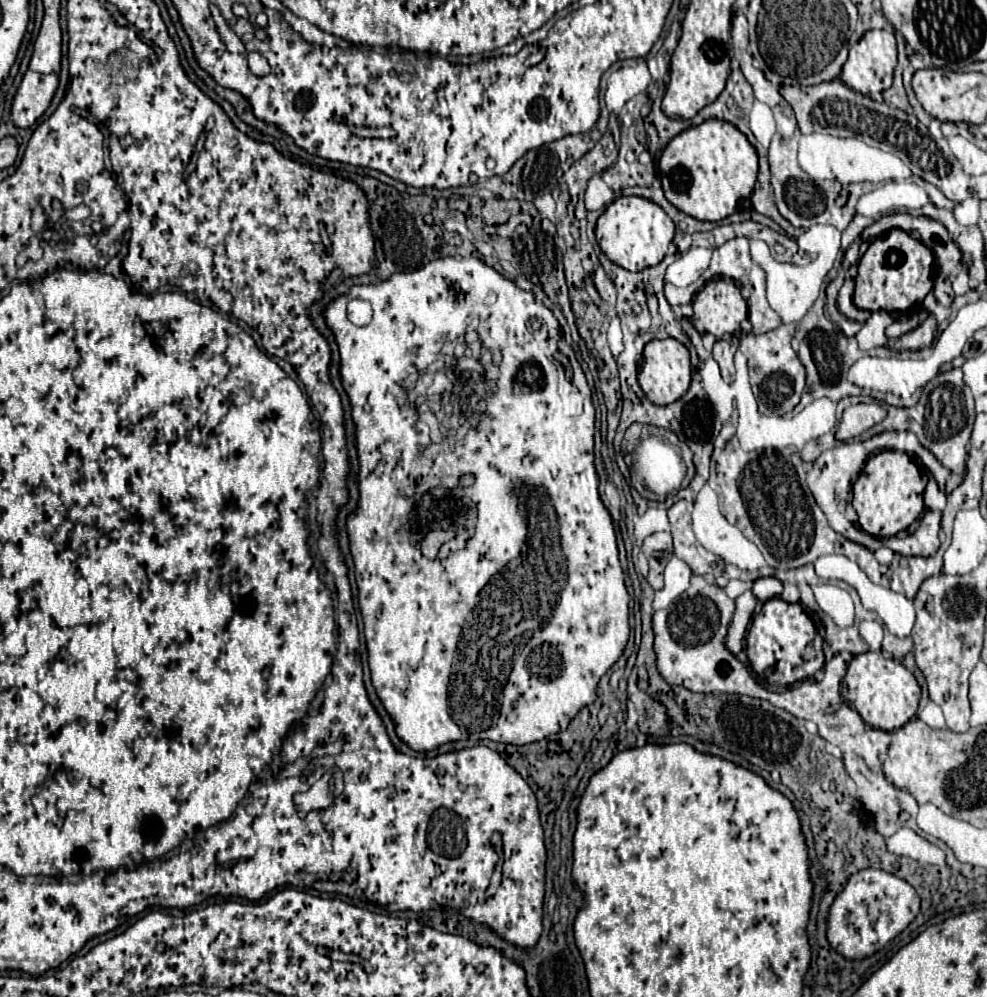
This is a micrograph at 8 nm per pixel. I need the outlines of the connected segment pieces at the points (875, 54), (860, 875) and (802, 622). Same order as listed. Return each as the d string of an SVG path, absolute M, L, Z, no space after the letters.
M870 29L860 37L858 43L854 43L850 47L850 55L848 55L848 61L842 67L840 79L850 89L860 91L862 95L866 96L869 93L871 99L882 102L884 89L888 89L892 85L894 65L896 65L896 39L894 39L894 33L888 33L888 31L882 31L882 29Z
M862 869L850 877L848 885L830 907L830 945L840 955L846 955L846 959L864 959L882 949L900 931L904 931L910 925L910 921L918 915L918 911L920 897L910 883L882 869Z
M780 597L766 601L760 613L754 615L746 635L746 653L752 669L768 685L790 687L802 679L812 677L824 667L822 637L818 635L812 619L804 613L800 603L788 603Z

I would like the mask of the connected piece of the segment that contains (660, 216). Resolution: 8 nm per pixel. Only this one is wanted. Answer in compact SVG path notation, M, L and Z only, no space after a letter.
M644 197L614 199L596 223L596 239L600 249L610 261L628 271L642 271L646 267L658 265L664 259L672 237L674 237L672 219L662 211L660 205Z

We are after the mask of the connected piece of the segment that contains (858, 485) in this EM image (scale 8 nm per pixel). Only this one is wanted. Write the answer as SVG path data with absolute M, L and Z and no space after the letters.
M880 451L872 455L860 477L852 485L852 505L858 513L858 523L862 529L874 537L894 537L900 531L908 529L924 511L922 493L926 479L914 461L902 451Z

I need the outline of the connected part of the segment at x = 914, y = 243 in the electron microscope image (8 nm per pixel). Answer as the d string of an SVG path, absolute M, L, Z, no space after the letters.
M892 229L878 239L874 239L868 251L858 261L858 275L856 275L856 291L854 303L866 311L884 309L892 317L902 313L910 307L922 303L922 299L932 291L936 277L934 255L932 251L910 233L902 229Z

